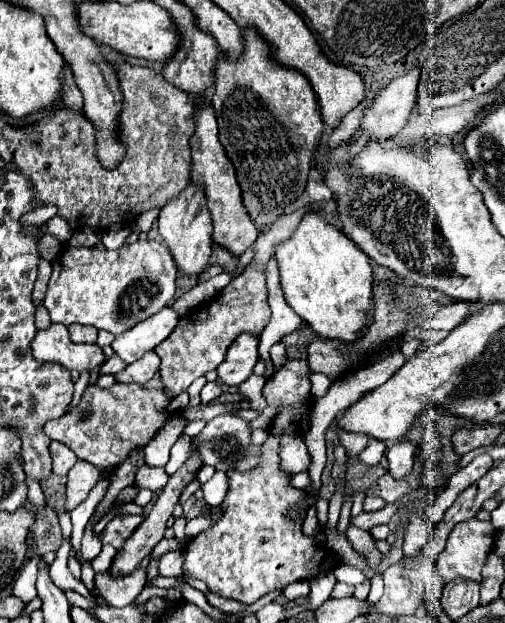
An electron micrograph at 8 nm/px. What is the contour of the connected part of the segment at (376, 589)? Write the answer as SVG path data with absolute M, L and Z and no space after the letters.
M375 574L370 580L370 591L367 597L367 603L374 604L382 597L384 593L384 583L379 582L379 574Z

